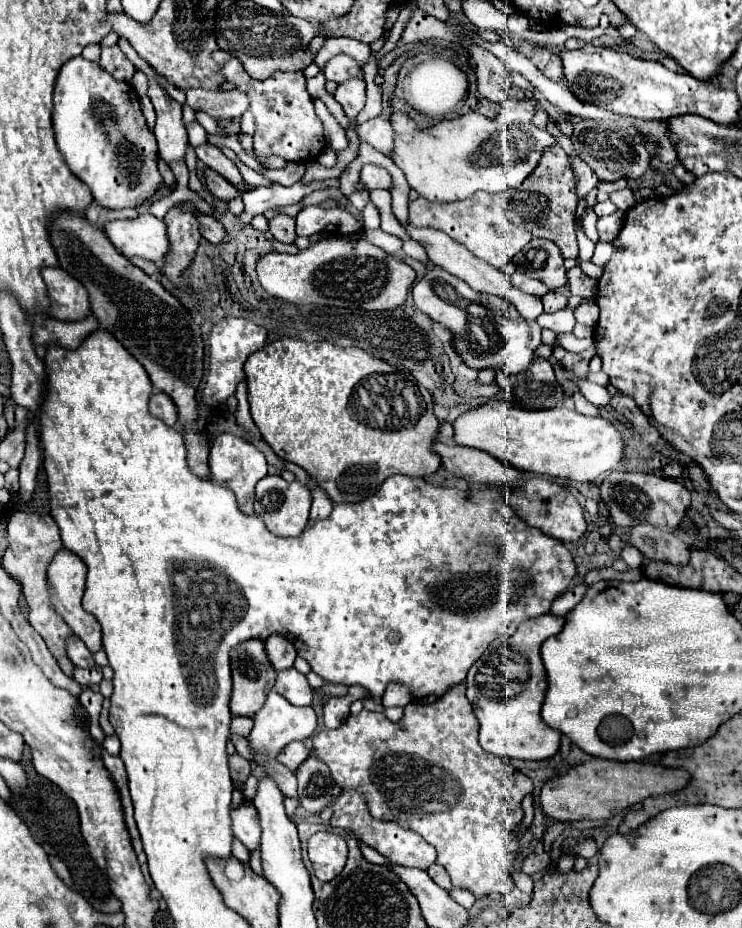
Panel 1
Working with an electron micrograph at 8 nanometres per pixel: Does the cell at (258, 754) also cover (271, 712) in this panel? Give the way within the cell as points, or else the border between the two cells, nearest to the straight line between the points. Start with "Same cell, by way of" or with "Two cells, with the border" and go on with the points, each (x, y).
Same cell, by way of (262, 733)

